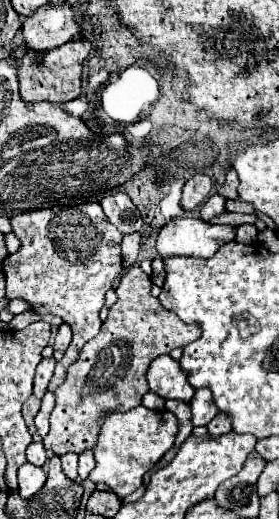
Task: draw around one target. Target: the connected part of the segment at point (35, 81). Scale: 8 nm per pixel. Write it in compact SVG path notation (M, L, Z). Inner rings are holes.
M74 39L64 43L58 49L52 51L32 51L26 57L22 57L18 61L18 77L20 77L20 95L24 101L28 103L36 103L36 101L50 101L50 103L66 103L72 101L76 97L80 97L82 87L80 87L80 79L82 79L82 65L90 55L90 41L84 39ZM38 57L44 57L44 65L38 67Z

